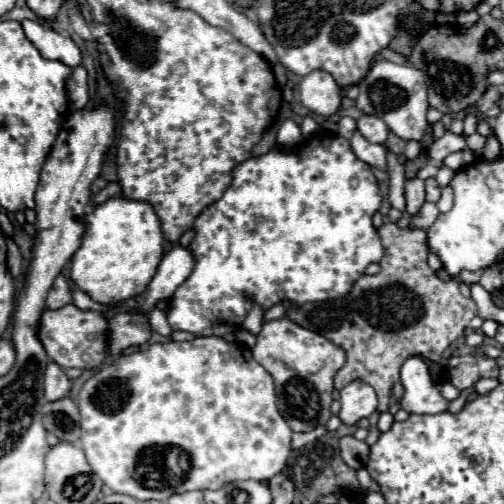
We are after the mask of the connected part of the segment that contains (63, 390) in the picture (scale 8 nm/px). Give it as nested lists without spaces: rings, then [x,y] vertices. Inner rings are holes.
[[[49,361],[45,371],[45,399],[59,401],[69,393],[69,389],[71,389],[71,381],[65,375],[65,371],[57,363]]]

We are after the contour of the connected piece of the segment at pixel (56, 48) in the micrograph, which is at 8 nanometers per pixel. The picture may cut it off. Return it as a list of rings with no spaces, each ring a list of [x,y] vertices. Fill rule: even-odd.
[[[25,19],[21,21],[23,31],[27,35],[27,39],[39,49],[39,53],[45,59],[53,59],[53,61],[61,61],[69,67],[77,67],[83,63],[83,55],[81,49],[73,43],[71,37],[65,37],[61,33],[57,33],[51,27],[45,27],[37,21]]]

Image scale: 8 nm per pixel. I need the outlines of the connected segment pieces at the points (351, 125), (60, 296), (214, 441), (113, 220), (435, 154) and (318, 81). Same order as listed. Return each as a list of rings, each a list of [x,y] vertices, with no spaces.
[[[341,117],[341,121],[337,123],[337,133],[345,139],[351,139],[355,129],[357,129],[357,123],[355,123],[353,117]]]
[[[57,275],[53,281],[53,287],[47,295],[47,307],[49,309],[61,309],[73,301],[71,297],[71,283],[65,275]]]
[[[195,337],[193,341],[165,341],[165,343],[153,343],[145,351],[135,351],[131,355],[121,355],[115,359],[111,365],[99,369],[93,373],[81,387],[79,399],[77,399],[79,411],[81,411],[81,447],[87,455],[87,461],[93,469],[93,473],[115,493],[125,493],[137,501],[147,501],[147,499],[157,499],[165,501],[169,495],[175,493],[185,493],[193,489],[221,489],[225,483],[233,481],[269,481],[273,475],[277,475],[285,465],[291,455],[291,437],[293,431],[289,425],[285,425],[285,419],[281,417],[277,409],[277,397],[275,397],[275,385],[273,377],[265,371],[263,365],[257,365],[253,361],[251,349],[245,347],[239,341],[225,341],[223,337]]]
[[[113,197],[83,217],[87,231],[71,259],[71,279],[101,305],[117,305],[143,293],[163,257],[163,231],[155,209],[145,201]]]
[[[445,131],[445,135],[435,139],[435,143],[429,147],[429,157],[435,161],[443,161],[447,155],[451,155],[455,151],[463,151],[463,149],[467,149],[465,139],[461,135]]]
[[[313,71],[299,85],[301,103],[317,115],[333,115],[341,103],[341,89],[325,71]]]

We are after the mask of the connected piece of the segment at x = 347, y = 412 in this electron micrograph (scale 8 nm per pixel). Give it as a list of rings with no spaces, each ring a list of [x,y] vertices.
[[[353,381],[341,389],[341,411],[339,419],[345,425],[353,425],[363,417],[377,411],[377,393],[363,381]]]

